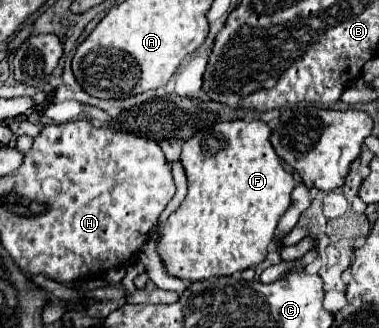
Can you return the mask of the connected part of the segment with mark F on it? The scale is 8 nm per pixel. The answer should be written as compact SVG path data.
M228 121L216 123L210 131L190 137L182 145L180 161L188 177L188 193L180 207L168 217L166 227L158 223L156 251L166 265L166 273L186 281L204 281L210 277L232 275L254 267L266 259L268 245L274 239L278 219L290 207L290 193L294 189L294 177L288 173L274 153L270 141L270 127L264 121Z

